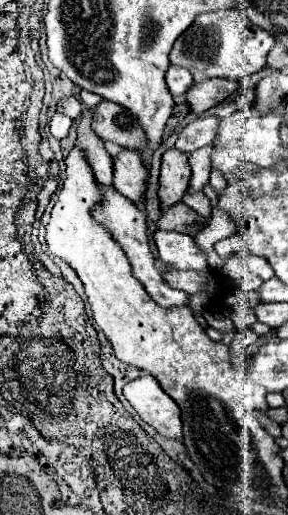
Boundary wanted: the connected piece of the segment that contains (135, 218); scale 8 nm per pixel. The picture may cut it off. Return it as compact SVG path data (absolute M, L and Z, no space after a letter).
M101 186L101 200L97 206L93 206L93 220L97 220L99 224L107 226L107 230L111 232L113 240L123 248L123 252L127 254L129 258L129 264L133 268L133 276L143 284L143 288L147 290L147 294L163 308L175 308L175 306L189 306L189 296L181 290L173 290L169 288L159 270L155 268L155 258L151 254L151 248L149 248L149 238L147 238L147 222L145 222L145 214L125 196L117 194L115 188L111 186Z

